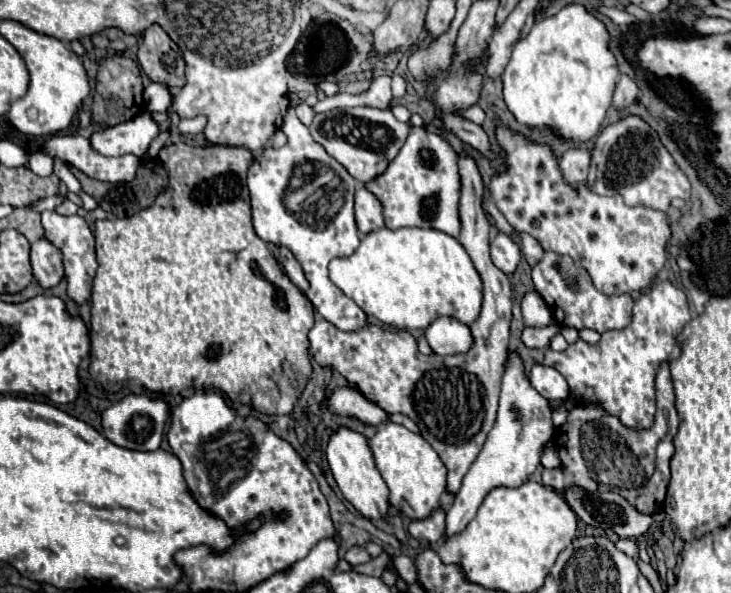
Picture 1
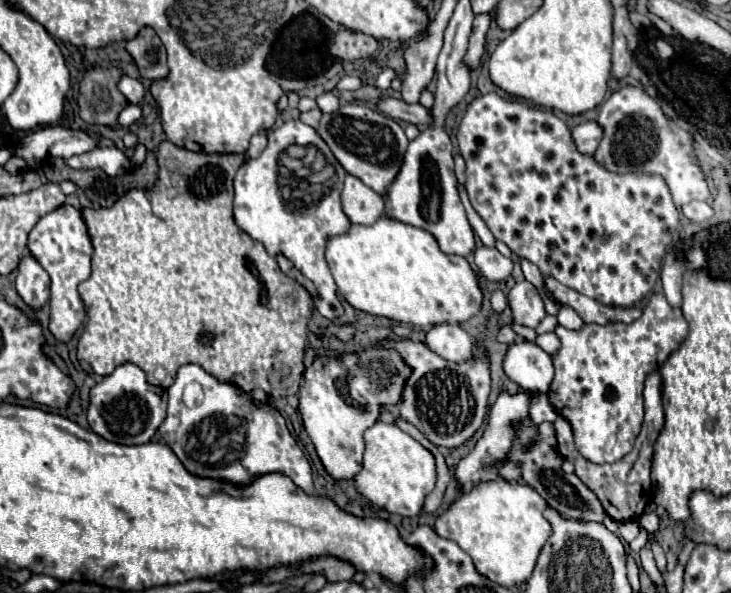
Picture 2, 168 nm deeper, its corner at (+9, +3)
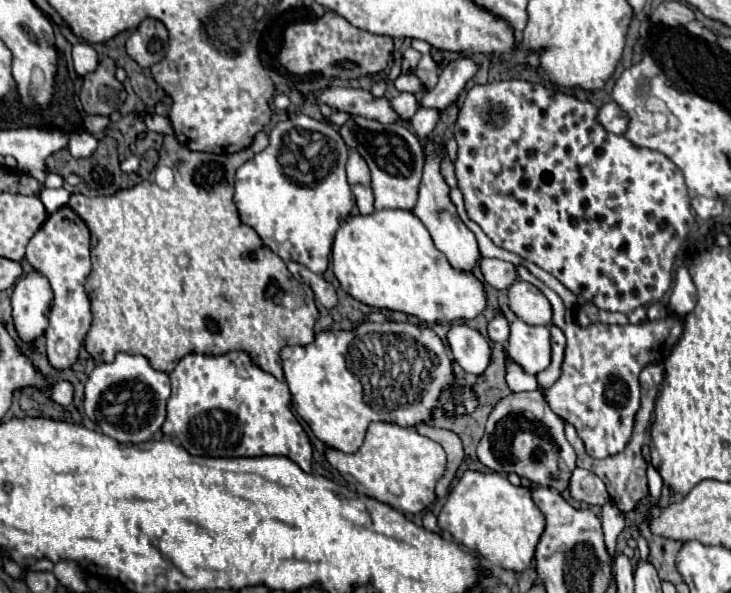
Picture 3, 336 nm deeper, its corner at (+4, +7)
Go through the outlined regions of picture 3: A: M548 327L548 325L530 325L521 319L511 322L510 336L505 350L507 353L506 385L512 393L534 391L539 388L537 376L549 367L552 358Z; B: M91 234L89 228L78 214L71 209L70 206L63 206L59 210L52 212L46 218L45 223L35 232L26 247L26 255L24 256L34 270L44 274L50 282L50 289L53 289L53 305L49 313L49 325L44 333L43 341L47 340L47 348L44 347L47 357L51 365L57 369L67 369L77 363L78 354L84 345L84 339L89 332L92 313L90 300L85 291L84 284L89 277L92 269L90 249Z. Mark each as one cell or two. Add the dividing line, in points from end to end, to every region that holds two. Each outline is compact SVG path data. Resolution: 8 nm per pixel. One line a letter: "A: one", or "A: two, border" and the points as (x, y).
A: two, border (507, 358), (511, 358), (527, 373), (536, 376)
B: one

